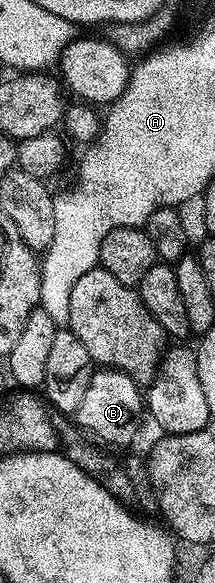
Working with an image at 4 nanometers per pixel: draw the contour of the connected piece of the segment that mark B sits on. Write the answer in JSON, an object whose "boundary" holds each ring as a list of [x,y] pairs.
{"boundary":[[[100,366],[92,370],[89,389],[85,389],[85,397],[73,413],[73,419],[88,436],[104,444],[131,443],[139,431],[139,422],[145,419],[144,388],[129,373],[116,367]]]}

